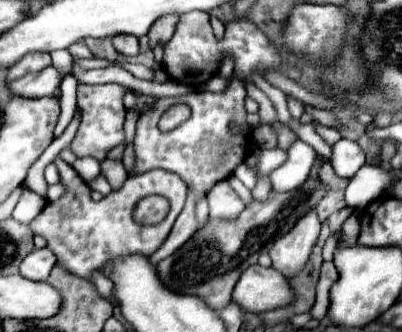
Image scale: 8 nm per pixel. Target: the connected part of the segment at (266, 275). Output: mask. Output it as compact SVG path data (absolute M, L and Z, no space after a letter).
M251 265L241 275L241 281L233 291L233 301L251 313L265 313L291 305L295 293L289 279L277 269Z

